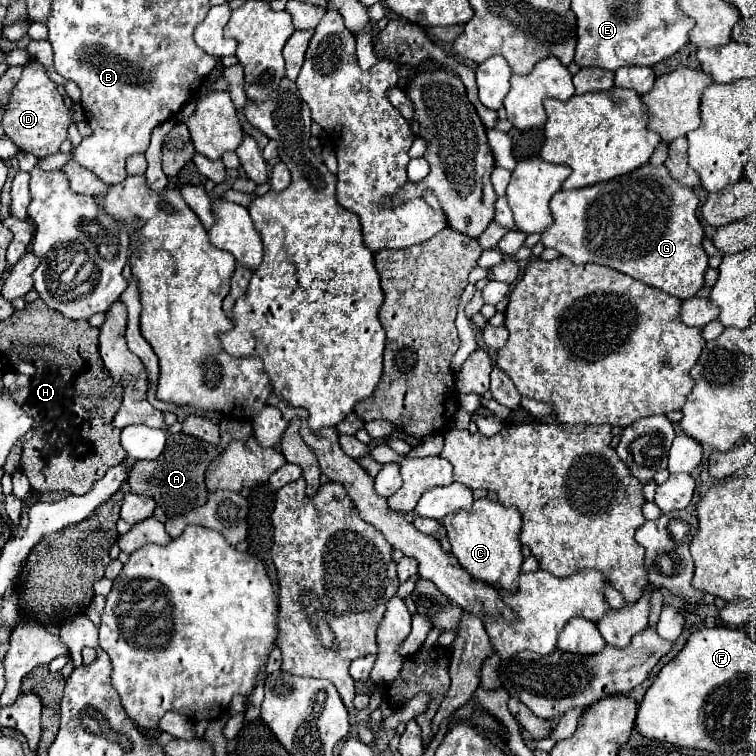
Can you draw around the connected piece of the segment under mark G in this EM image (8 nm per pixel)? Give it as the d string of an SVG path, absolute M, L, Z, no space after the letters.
M642 166L638 170L634 170L632 174L624 174L620 178L614 178L610 182L600 182L600 184L594 184L594 186L586 186L586 188L580 188L580 190L560 190L558 194L552 196L550 200L550 212L552 212L552 226L548 226L540 236L542 236L542 244L544 248L552 248L556 250L558 254L570 258L574 264L586 264L586 262L598 262L598 264L604 264L604 266L612 266L648 286L654 286L654 288L660 288L662 292L668 292L670 296L676 296L680 300L688 300L692 296L696 296L696 292L702 288L702 282L704 282L704 270L708 268L708 256L704 254L704 248L700 246L702 244L702 226L700 226L700 220L696 216L696 208L698 208L698 196L692 188L684 188L682 184L678 184L666 166Z

